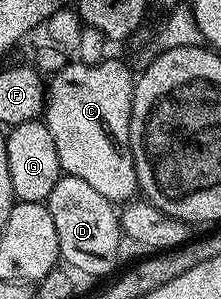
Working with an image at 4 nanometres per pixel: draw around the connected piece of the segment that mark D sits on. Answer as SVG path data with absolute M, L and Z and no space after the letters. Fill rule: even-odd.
M61 175L58 183L54 183L46 204L58 231L58 247L63 264L77 274L85 273L88 277L106 276L120 257L122 230L117 206L108 201L102 191L94 191L86 179L67 175Z

